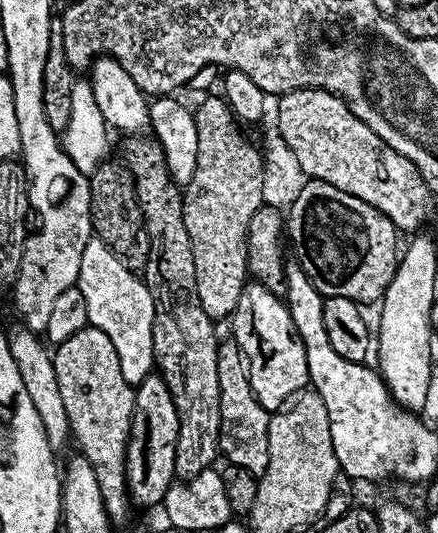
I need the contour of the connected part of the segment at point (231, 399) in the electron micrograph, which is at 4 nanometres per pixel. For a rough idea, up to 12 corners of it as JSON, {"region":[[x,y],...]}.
{"region":[[233,338],[218,344],[218,450],[256,477],[268,469],[271,412]]}

